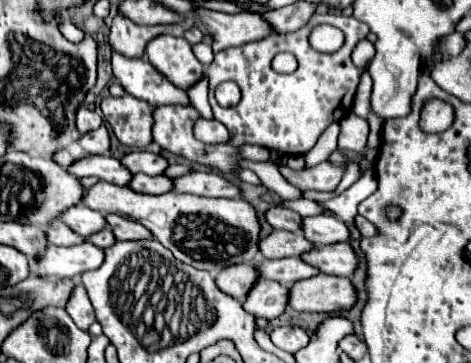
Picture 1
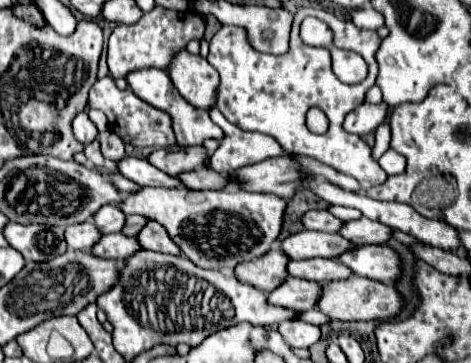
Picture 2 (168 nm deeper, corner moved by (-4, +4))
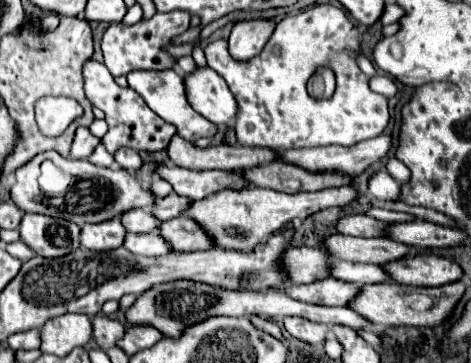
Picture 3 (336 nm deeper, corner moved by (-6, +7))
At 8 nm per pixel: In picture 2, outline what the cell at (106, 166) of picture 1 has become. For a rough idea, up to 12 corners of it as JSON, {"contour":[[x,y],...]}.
{"contour":[[124,157],[120,175],[136,185],[180,187],[146,159]]}

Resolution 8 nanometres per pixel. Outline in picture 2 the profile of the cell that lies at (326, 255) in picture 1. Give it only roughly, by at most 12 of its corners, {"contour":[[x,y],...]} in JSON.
{"contour":[[356,245],[338,255],[354,275],[390,283],[400,273],[396,251]]}

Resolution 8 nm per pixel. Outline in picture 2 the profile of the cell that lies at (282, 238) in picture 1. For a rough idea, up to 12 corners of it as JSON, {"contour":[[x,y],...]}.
{"contour":[[298,231],[282,241],[290,259],[334,259],[350,243],[336,233]]}

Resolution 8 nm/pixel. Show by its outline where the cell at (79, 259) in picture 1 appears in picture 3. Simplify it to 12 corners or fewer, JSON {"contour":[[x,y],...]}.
{"contour":[[158,232],[128,234],[124,248],[164,256],[172,246]]}

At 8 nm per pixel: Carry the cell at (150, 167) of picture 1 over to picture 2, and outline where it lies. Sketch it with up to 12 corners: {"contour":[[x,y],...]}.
{"contour":[[164,147],[146,159],[168,175],[204,167],[204,147]]}

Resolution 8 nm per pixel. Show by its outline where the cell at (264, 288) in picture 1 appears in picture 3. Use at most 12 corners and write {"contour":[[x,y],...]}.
{"contour":[[336,278],[290,284],[286,294],[308,304],[348,306],[360,286]]}

